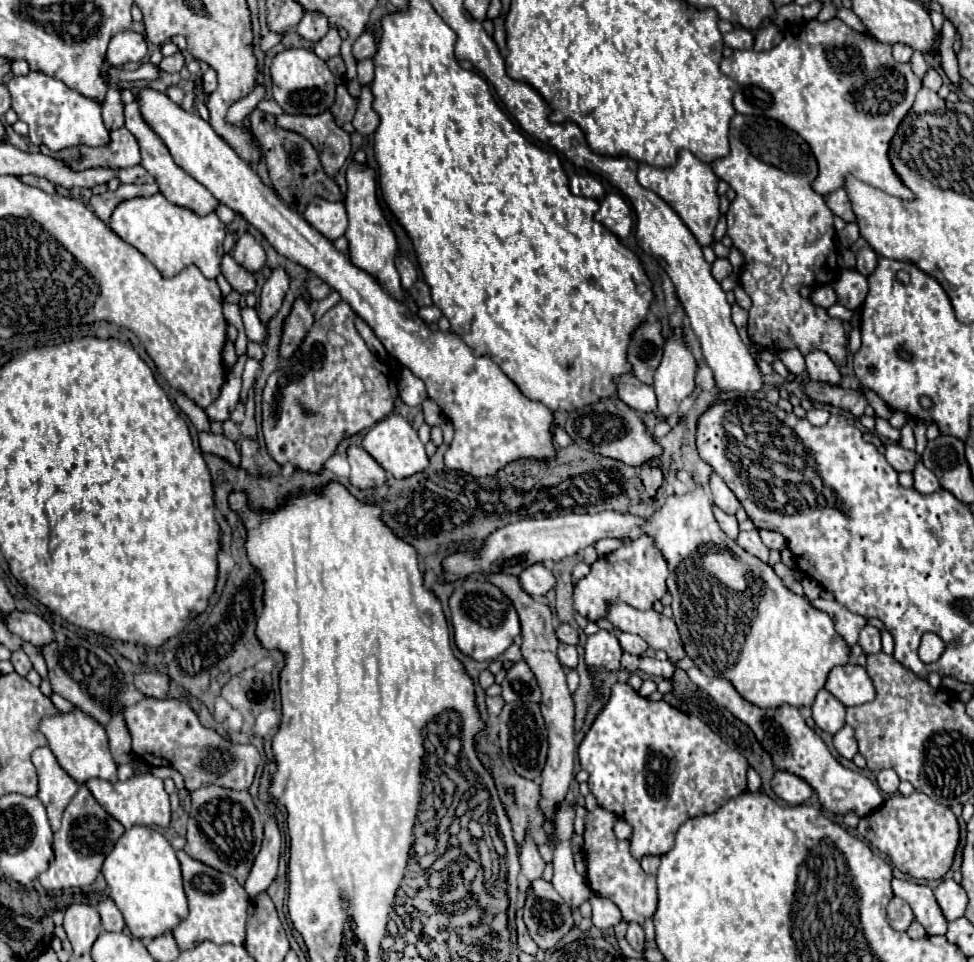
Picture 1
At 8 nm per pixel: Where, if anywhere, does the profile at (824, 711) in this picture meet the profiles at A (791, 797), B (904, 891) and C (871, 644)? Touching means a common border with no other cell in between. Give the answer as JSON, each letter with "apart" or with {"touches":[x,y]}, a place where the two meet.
{"A":"apart","B":"apart","C":"apart"}

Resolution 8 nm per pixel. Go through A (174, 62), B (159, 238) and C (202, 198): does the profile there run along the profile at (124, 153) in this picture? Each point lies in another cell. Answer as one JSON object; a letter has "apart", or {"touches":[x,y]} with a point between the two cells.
{"A":"apart","B":"apart","C":{"touches":[137,142]}}

